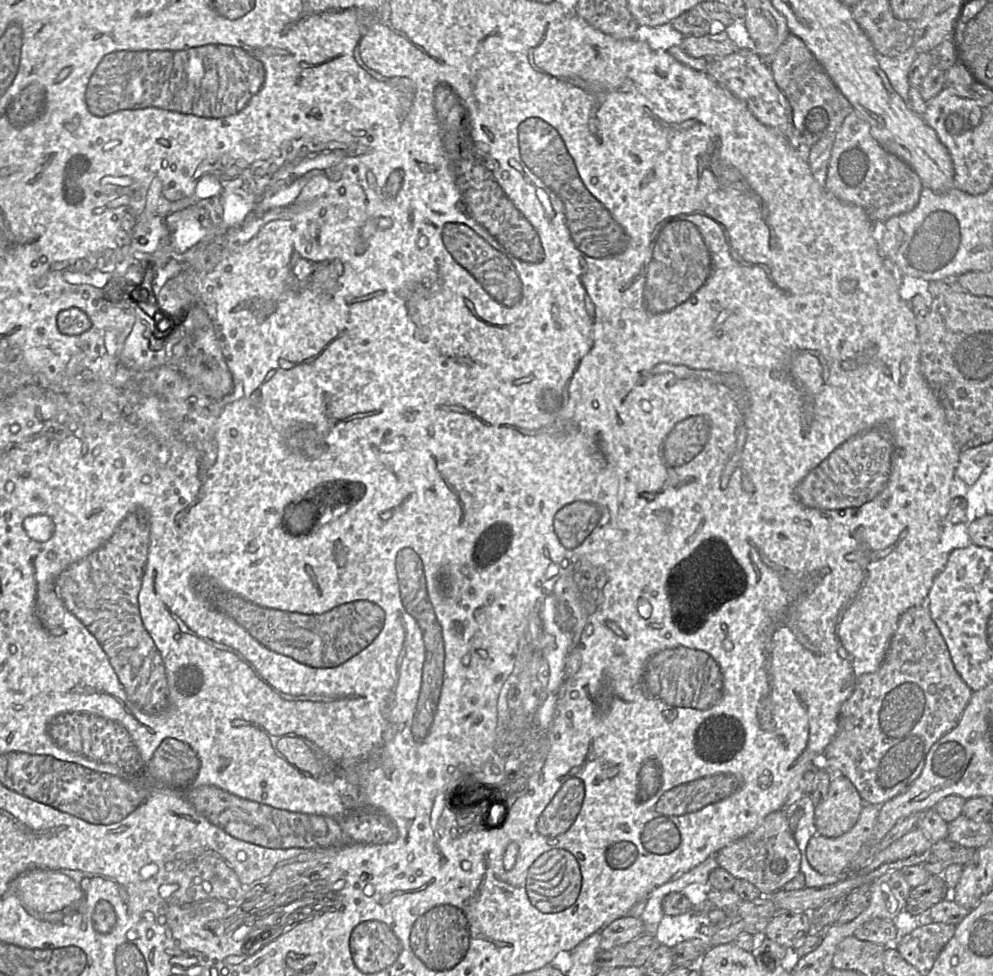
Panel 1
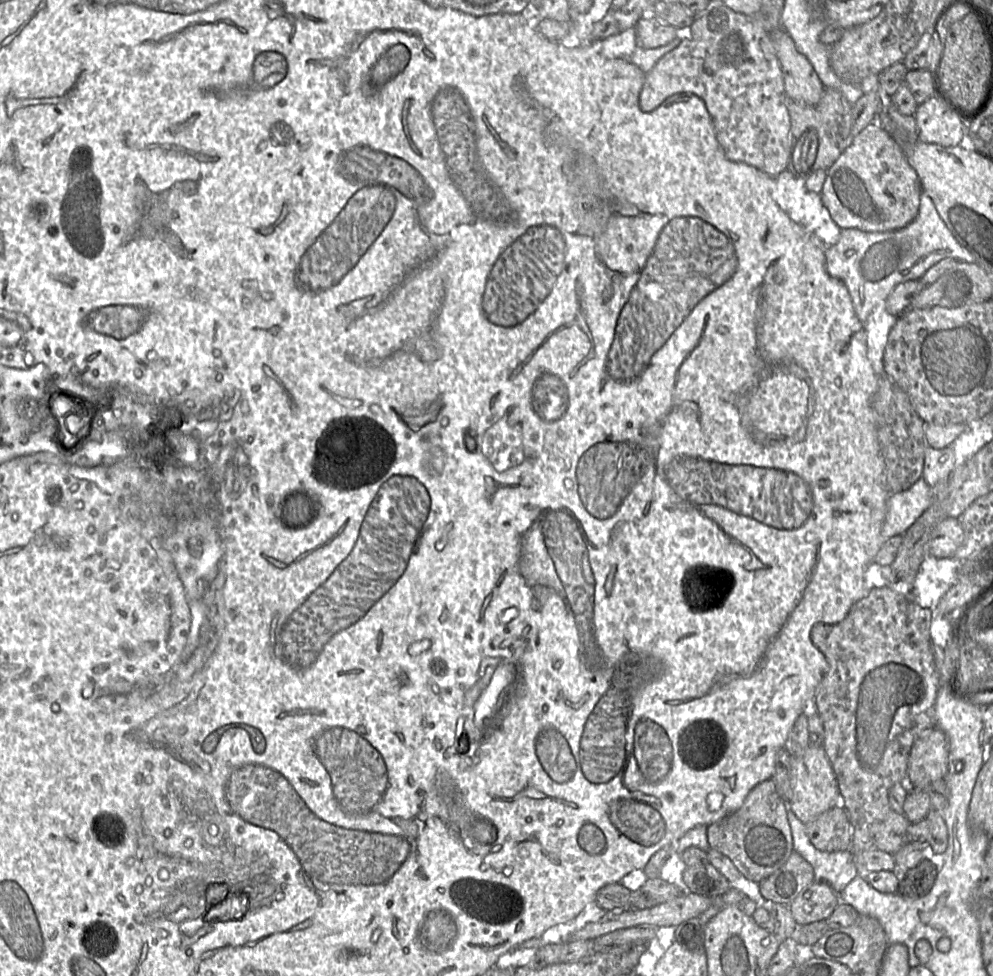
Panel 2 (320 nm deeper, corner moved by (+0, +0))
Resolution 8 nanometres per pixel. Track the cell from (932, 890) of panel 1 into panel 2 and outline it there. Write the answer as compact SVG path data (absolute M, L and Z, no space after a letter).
M923 858L915 867L906 871L898 871L898 892L905 898L920 898L932 889L938 871L937 866L929 858Z

